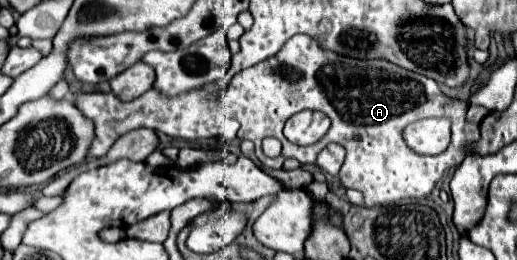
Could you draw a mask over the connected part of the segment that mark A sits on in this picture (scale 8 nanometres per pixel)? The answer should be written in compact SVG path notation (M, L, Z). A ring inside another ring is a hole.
M308 34L292 36L278 54L238 72L224 92L224 114L240 122L238 138L252 140L258 160L274 170L280 170L286 158L314 164L316 154L328 144L322 138L312 146L298 146L284 138L284 122L300 110L320 110L334 116L334 142L346 150L340 182L344 188L362 192L366 208L428 196L444 172L456 168L466 158L464 144L481 137L478 126L466 120L468 104L442 94L432 78L392 66L388 60L360 60L324 50ZM430 116L446 116L452 120L452 142L440 156L420 156L402 138L404 126ZM266 136L282 142L282 154L278 158L264 156L262 140Z

